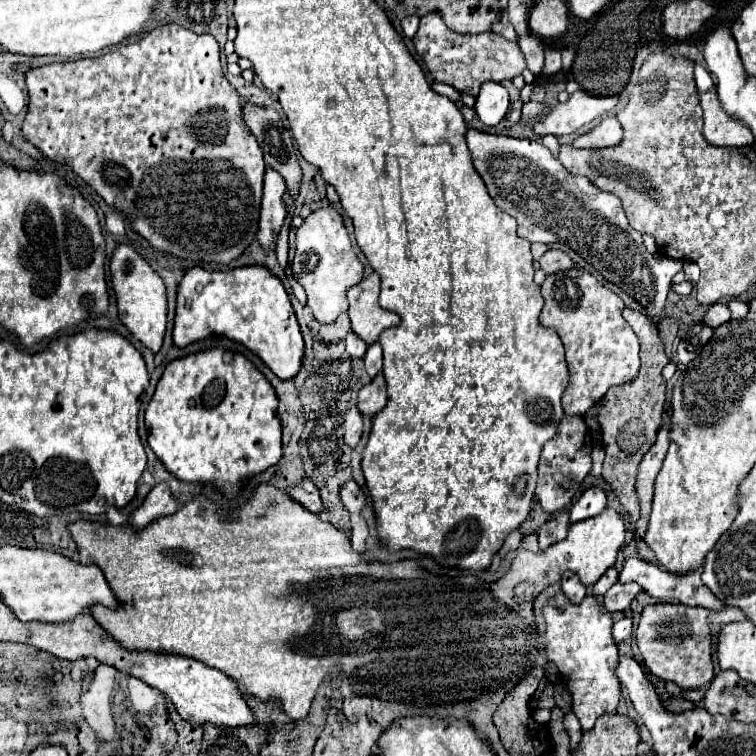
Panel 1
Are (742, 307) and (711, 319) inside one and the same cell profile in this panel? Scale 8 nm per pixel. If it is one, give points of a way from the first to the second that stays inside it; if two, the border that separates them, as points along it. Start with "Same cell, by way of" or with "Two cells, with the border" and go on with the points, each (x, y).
Two cells, with the border (726, 302), (726, 304), (729, 306), (729, 309), (731, 310), (731, 321)

